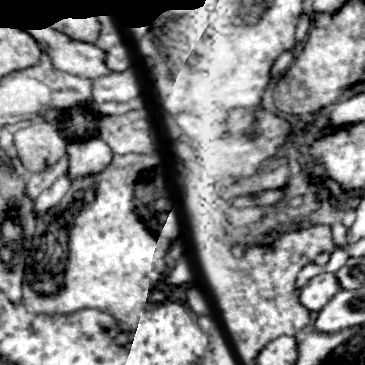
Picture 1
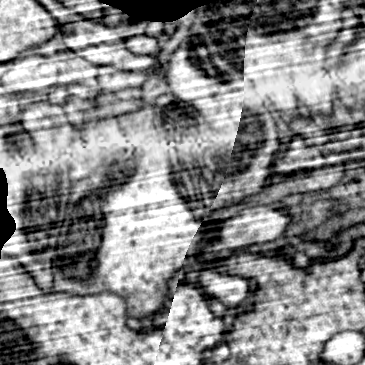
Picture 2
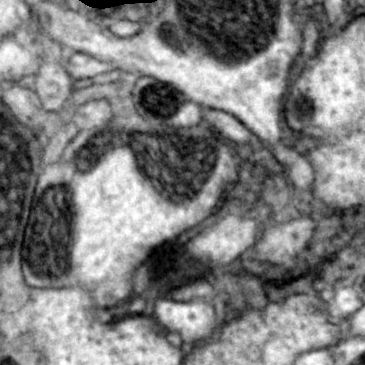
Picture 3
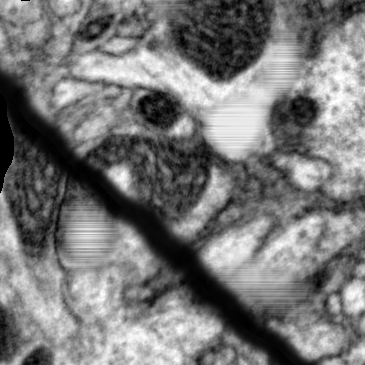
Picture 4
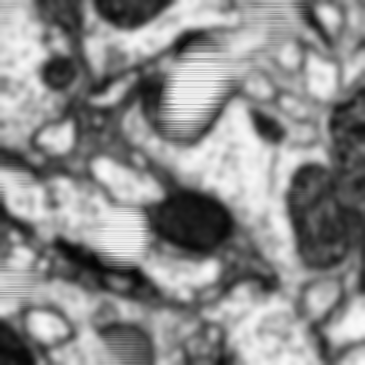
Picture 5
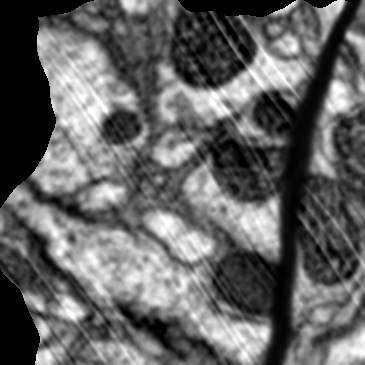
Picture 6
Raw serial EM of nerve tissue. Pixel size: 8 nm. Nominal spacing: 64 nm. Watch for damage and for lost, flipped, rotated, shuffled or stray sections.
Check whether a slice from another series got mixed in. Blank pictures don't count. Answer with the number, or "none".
none

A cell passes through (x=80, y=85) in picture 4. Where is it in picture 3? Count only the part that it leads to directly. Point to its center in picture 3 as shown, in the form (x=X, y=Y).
(x=81, y=65)

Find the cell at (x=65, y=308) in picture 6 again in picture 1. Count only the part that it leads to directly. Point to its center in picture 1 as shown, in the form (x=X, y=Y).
(x=318, y=292)

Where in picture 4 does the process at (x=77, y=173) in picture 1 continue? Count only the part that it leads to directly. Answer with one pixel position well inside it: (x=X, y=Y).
(x=98, y=123)

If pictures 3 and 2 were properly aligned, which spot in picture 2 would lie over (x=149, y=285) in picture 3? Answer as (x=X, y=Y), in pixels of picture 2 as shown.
(x=194, y=255)

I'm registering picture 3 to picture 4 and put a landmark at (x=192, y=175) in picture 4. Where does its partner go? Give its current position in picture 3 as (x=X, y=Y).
(x=202, y=155)

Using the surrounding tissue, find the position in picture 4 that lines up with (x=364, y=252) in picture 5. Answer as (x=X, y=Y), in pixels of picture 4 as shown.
(x=45, y=253)

